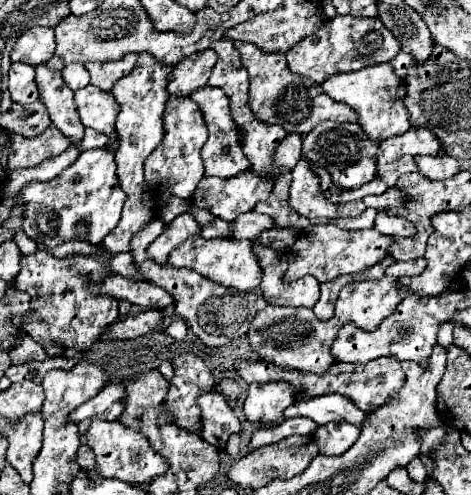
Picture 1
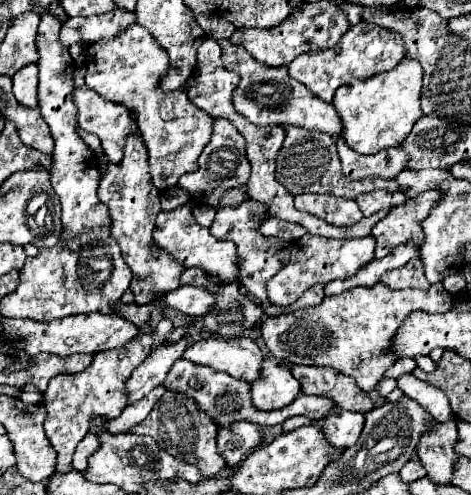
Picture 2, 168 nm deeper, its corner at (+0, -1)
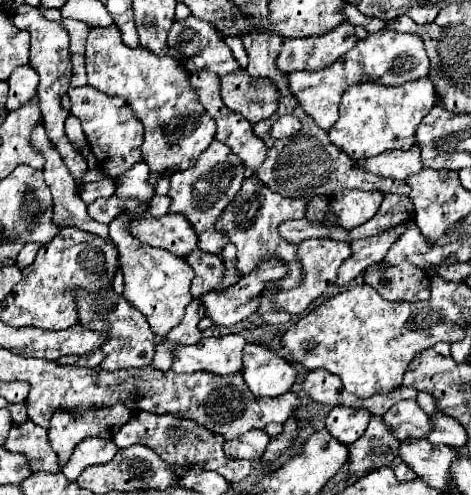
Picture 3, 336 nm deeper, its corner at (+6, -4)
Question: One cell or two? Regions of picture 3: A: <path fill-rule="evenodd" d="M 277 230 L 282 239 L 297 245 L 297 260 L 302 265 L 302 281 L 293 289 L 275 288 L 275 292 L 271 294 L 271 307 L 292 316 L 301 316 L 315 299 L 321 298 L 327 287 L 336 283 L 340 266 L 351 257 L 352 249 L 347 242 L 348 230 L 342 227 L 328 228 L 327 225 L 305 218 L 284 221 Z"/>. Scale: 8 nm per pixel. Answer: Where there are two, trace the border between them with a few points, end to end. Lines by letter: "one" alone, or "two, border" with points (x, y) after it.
A: two, border (346, 241), (325, 237), (312, 237), (305, 238), (297, 246)

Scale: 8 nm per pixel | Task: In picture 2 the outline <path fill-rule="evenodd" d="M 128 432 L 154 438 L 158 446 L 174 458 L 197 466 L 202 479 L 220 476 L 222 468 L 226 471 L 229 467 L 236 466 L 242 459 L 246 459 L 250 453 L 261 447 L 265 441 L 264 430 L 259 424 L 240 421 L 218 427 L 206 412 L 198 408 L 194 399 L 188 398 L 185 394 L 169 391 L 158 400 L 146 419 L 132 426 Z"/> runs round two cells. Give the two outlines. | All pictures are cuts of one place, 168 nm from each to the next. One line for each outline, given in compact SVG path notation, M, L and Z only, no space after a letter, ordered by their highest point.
M165 392L146 419L132 426L128 432L154 438L158 446L161 446L162 450L166 450L174 458L197 466L202 474L202 479L220 476L222 468L225 471L228 470L227 462L217 448L218 426L206 412L198 408L194 399L188 398L185 394Z
M233 422L228 426L218 427L217 448L226 460L228 469L261 447L265 441L264 435L262 426L251 422Z

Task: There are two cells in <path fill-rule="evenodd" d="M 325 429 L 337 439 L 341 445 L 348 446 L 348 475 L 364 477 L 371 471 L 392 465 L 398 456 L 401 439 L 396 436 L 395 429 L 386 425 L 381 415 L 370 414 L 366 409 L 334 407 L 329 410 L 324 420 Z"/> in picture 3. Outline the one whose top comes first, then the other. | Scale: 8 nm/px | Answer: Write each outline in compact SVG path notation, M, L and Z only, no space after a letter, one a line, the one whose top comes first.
M334 407L326 414L325 429L341 445L350 446L364 435L372 416L366 409Z
M373 415L362 437L348 446L348 475L364 477L371 471L392 465L398 456L401 439L386 425L381 415Z

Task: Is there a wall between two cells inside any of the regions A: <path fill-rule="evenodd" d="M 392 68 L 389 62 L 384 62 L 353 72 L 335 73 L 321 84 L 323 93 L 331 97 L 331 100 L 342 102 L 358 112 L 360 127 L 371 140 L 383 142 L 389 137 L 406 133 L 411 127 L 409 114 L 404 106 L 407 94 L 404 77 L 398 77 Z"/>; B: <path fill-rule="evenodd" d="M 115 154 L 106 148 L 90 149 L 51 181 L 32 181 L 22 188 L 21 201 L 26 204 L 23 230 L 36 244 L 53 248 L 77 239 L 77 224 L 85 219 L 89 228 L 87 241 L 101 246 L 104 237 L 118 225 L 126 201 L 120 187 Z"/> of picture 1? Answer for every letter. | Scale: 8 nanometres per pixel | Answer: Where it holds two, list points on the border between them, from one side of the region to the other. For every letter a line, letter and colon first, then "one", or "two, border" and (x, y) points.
A: one
B: one

